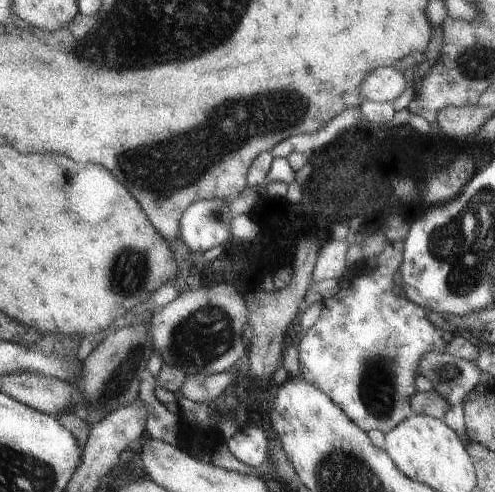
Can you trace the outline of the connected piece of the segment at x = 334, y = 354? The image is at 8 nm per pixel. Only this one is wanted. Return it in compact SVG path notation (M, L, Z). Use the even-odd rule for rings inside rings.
M394 242L382 254L368 258L366 264L356 270L350 268L348 274L338 280L338 286L342 288L340 294L324 306L320 320L300 338L302 376L328 392L330 398L334 398L334 402L342 406L342 410L366 432L382 430L388 434L414 414L412 396L418 392L416 378L420 376L422 358L430 352L446 352L448 344L456 338L454 332L432 324L428 318L430 312L424 306L412 302L402 292L396 294L394 288L400 288L402 284L400 268L404 264L404 256L406 244Z

